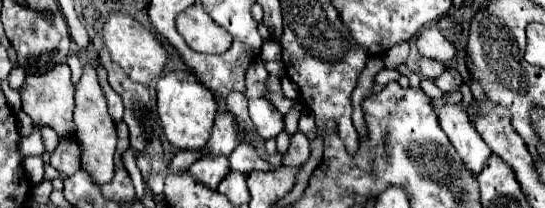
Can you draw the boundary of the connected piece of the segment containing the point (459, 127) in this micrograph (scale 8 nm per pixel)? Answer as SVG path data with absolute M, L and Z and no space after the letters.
M467 84L459 87L462 93L463 102L453 104L453 106L443 106L443 110L437 112L439 122L451 144L455 146L457 154L465 162L465 166L477 176L483 168L483 162L487 160L487 154L491 154L489 146L483 142L479 132L473 128L469 116L467 116L467 106L471 104L472 94Z

